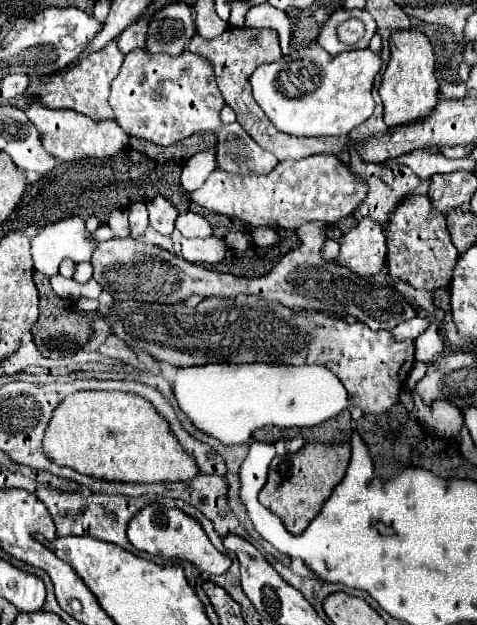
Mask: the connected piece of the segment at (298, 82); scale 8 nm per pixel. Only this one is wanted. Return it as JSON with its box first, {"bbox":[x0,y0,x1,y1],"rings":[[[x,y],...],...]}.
{"bbox":[250,44,382,136],"rings":[[[314,44],[302,50],[302,60],[282,58],[278,62],[258,66],[250,76],[250,84],[258,106],[264,110],[264,114],[272,120],[272,124],[280,132],[292,136],[348,136],[352,128],[360,126],[374,112],[372,86],[380,68],[382,68],[382,58],[378,52],[372,52],[370,48],[350,50],[330,56],[324,48]]]}

